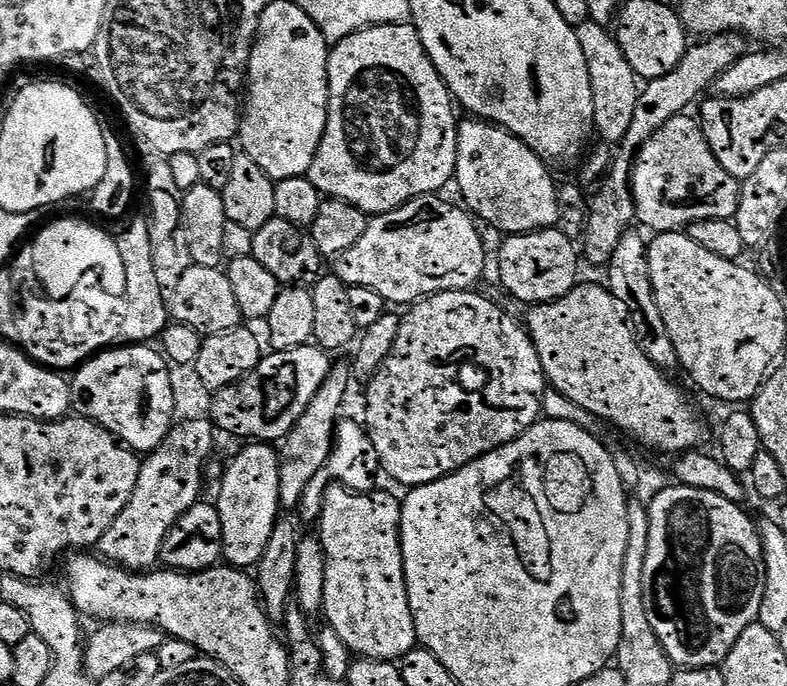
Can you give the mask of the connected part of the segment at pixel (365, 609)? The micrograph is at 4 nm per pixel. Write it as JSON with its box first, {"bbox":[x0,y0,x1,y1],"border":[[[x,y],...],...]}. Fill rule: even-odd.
{"bbox":[318,482,417,662],"border":[[[332,482],[325,492],[318,535],[326,554],[326,598],[323,619],[328,619],[336,636],[360,658],[373,662],[396,662],[417,647],[416,627],[406,594],[404,559],[400,545],[400,505],[388,492],[354,492]]]}

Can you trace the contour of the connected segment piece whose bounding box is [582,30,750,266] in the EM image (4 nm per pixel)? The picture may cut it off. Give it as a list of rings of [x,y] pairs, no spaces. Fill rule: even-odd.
[[[721,30],[709,35],[707,37],[709,40],[704,40],[701,44],[693,43],[674,70],[643,85],[630,130],[615,149],[612,168],[595,189],[597,192],[593,196],[591,193],[586,204],[586,219],[582,225],[582,233],[584,232],[582,256],[587,263],[589,260],[592,264],[607,266],[614,250],[618,250],[618,242],[622,242],[624,233],[633,227],[632,220],[637,219],[636,203],[632,197],[632,166],[637,152],[662,125],[670,122],[670,118],[687,113],[688,107],[696,99],[699,101],[705,95],[703,92],[707,88],[711,89],[727,68],[734,66],[734,62],[748,55],[750,45],[744,36],[747,35],[736,30]]]

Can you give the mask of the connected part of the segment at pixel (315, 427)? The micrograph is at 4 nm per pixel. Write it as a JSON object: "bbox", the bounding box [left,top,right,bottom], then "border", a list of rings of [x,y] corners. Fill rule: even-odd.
{"bbox":[278,363,353,510],"border":[[[333,363],[328,372],[326,382],[318,386],[314,398],[310,398],[310,406],[298,418],[298,422],[288,432],[287,436],[278,444],[280,458],[280,473],[278,474],[278,490],[280,491],[281,509],[296,510],[300,506],[300,499],[305,493],[310,480],[319,472],[325,471],[328,456],[332,453],[333,436],[336,433],[337,421],[341,419],[340,407],[348,396],[348,383],[353,383],[352,369],[347,363]]]}

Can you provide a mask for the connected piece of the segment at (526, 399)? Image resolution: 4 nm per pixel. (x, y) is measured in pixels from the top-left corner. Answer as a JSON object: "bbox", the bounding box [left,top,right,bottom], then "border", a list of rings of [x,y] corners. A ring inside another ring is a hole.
{"bbox":[363,290,546,486],"border":[[[451,290],[449,292],[435,292],[432,296],[416,301],[403,313],[398,330],[398,338],[386,358],[383,368],[376,372],[376,377],[367,385],[368,405],[364,408],[363,423],[366,425],[370,442],[378,452],[383,475],[393,476],[400,484],[415,486],[429,484],[430,482],[448,476],[454,470],[466,466],[477,460],[482,454],[502,446],[506,442],[516,440],[525,430],[531,428],[537,420],[541,419],[540,399],[546,389],[544,367],[538,358],[538,350],[529,336],[527,327],[520,324],[512,316],[507,316],[492,300],[487,300],[480,290]]]}

